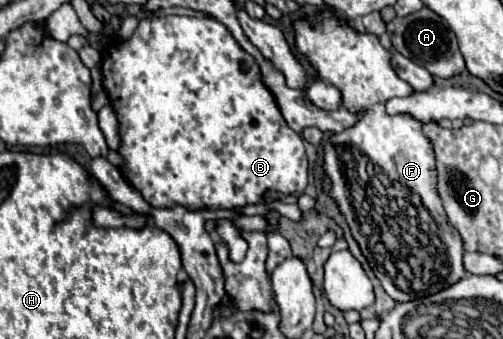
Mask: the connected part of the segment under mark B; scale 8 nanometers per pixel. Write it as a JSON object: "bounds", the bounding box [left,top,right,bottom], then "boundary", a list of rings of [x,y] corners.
{"bounds":[102,16,308,210],"boundary":[[[166,16],[166,18],[154,18],[154,20],[140,20],[134,36],[128,42],[112,42],[102,50],[102,78],[104,88],[108,92],[108,98],[112,100],[112,108],[116,110],[118,122],[120,122],[120,134],[122,134],[122,146],[120,154],[124,156],[124,168],[122,172],[138,190],[142,190],[142,196],[152,206],[186,206],[188,210],[232,210],[236,206],[244,204],[256,204],[262,200],[266,190],[278,190],[282,194],[302,194],[308,182],[308,158],[304,152],[304,140],[298,132],[290,130],[274,102],[274,96],[266,86],[262,86],[260,70],[250,54],[246,54],[238,42],[232,38],[232,34],[214,18],[194,18],[194,16]]]}

